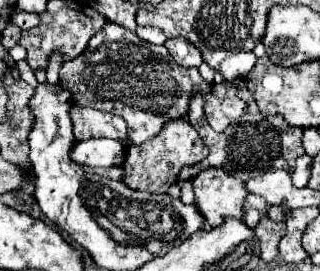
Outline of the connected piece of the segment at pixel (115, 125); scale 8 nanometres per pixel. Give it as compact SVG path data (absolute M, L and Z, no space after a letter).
M73 106L71 108L71 118L73 118L73 132L75 138L87 140L87 138L113 138L125 144L129 148L129 138L127 138L127 124L121 120L121 116L101 112L95 108L83 108L83 106Z

